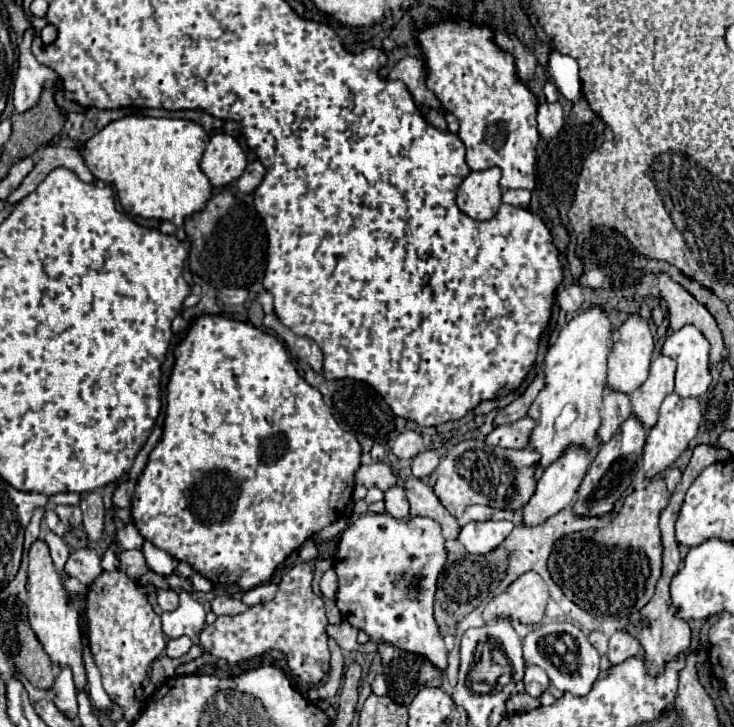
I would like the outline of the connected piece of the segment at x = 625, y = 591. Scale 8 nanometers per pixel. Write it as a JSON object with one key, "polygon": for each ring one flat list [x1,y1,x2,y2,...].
{"polygon":[[656,477,642,493,626,497,612,525,594,533,570,533,558,539,548,559,548,571,564,595,596,619,630,617,640,611,654,595,660,577,662,543,658,517,666,505,666,483,662,477]]}

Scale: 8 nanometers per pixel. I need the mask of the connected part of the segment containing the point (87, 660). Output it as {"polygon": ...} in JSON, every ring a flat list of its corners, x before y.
{"polygon":[[84,647,82,649,82,657,84,657,84,667,86,667,86,675,88,675,88,695,90,695,90,701,94,703,94,707,98,711,106,711,112,701,108,697,108,693,102,689,102,679,100,679,100,671,94,663,94,655,90,651,90,647]]}

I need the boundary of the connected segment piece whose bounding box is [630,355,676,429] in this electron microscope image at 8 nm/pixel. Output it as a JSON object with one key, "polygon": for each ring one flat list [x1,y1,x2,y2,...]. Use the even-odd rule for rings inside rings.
{"polygon":[[658,355,650,365,650,377,646,379,646,383,630,395,634,415,646,429,652,429,656,425,660,403,674,391,674,371,676,361]]}

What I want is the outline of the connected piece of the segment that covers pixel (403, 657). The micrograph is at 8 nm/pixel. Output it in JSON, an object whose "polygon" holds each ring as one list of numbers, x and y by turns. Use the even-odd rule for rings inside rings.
{"polygon":[[378,645,378,653,384,665,384,677,388,683,388,697,400,705,408,705,412,697,424,685,438,687,442,683,444,673,436,669,424,657,402,653,398,647,392,645]]}

